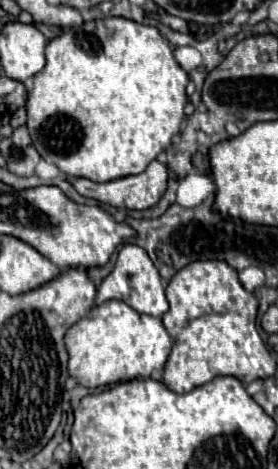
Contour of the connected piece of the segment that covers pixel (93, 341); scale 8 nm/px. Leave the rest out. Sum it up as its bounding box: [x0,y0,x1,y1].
[65,300,171,388]

